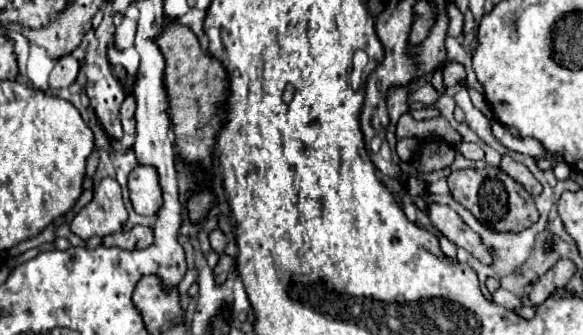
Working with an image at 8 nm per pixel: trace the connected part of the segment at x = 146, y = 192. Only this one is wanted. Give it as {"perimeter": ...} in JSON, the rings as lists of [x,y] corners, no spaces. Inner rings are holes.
{"perimeter":[[[138,165],[128,177],[130,201],[134,211],[140,215],[156,215],[162,207],[162,189],[158,183],[158,173],[154,167]]]}

